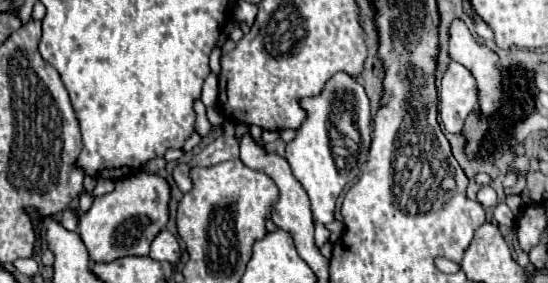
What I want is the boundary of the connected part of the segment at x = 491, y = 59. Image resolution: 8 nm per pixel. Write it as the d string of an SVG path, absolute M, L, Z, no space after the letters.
M455 20L453 26L451 26L451 42L449 42L449 54L453 60L465 64L473 74L475 74L475 80L477 80L477 86L479 86L479 110L481 114L489 116L493 114L499 106L501 106L501 72L497 70L497 54L491 52L489 48L477 44L471 36L471 32L467 30L467 26L461 22L461 20Z

